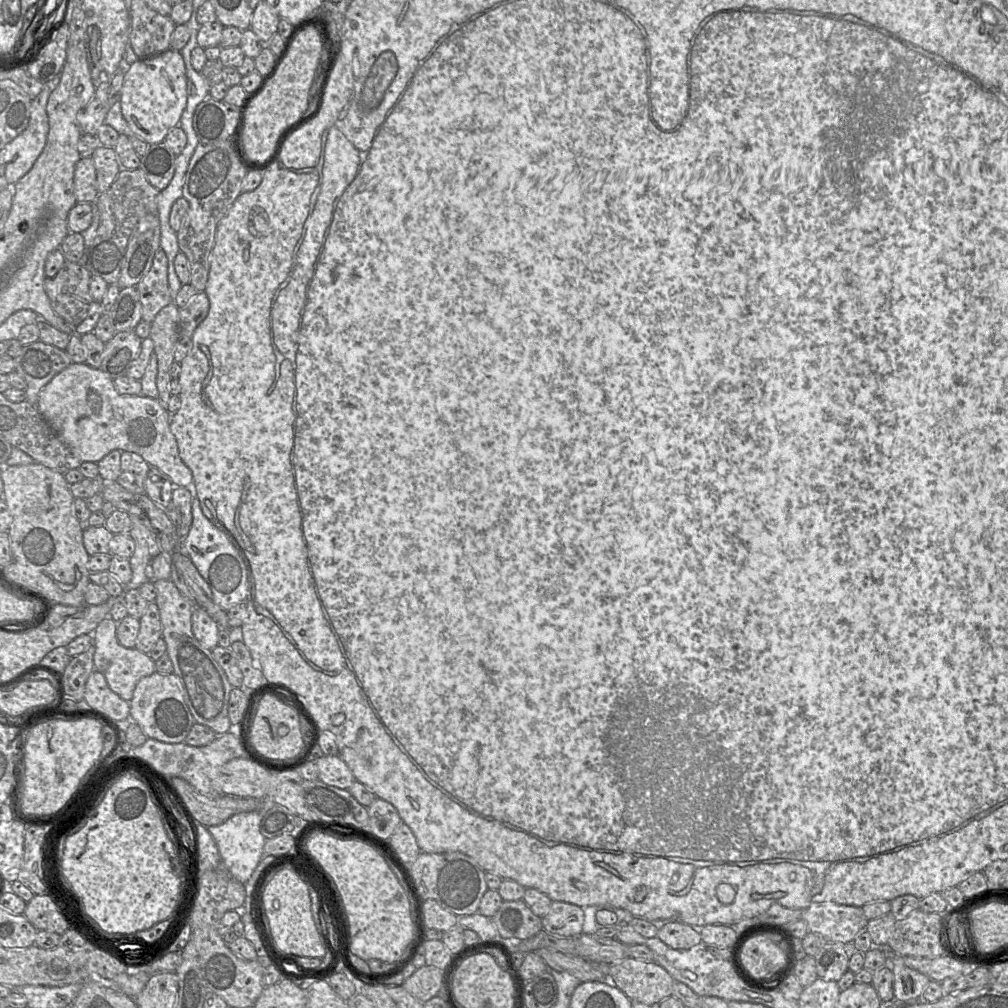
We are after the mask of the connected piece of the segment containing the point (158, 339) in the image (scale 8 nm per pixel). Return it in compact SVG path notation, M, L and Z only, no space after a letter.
M174 303L162 308L152 321L150 328L149 338L154 343L154 353L158 366L158 399L164 408L171 398L169 369L174 362L174 351L180 338L177 328L179 310Z

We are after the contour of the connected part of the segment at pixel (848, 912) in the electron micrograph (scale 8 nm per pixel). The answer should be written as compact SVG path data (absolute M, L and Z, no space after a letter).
M816 903L802 910L801 919L809 932L820 936L826 943L852 943L868 920L860 907L836 903Z

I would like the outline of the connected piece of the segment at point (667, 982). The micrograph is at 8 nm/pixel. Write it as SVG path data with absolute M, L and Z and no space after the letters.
M627 957L608 967L608 980L621 990L632 1002L658 1006L664 999L673 996L674 979L660 965Z

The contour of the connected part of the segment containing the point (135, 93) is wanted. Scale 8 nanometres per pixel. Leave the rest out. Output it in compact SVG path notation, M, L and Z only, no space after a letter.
M169 49L130 65L124 76L119 104L132 132L148 144L154 144L164 141L168 131L179 125L187 95L183 56L180 51Z

